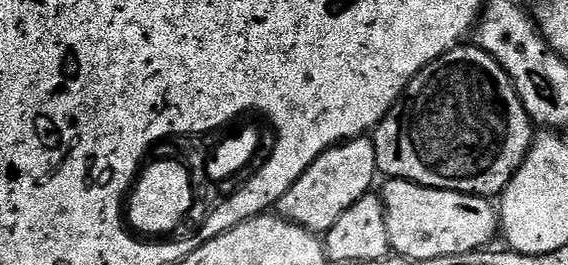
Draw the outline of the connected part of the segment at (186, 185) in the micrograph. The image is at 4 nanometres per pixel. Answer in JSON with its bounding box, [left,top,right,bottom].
[126,159,194,238]

